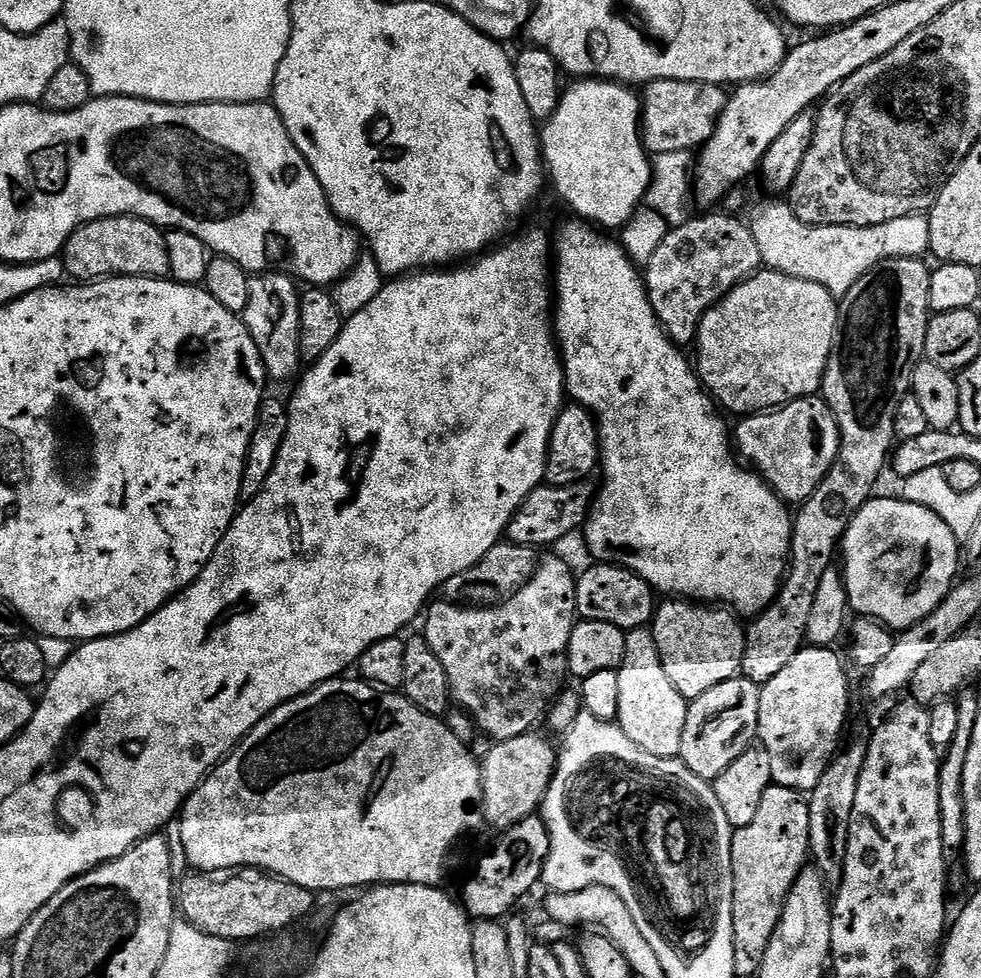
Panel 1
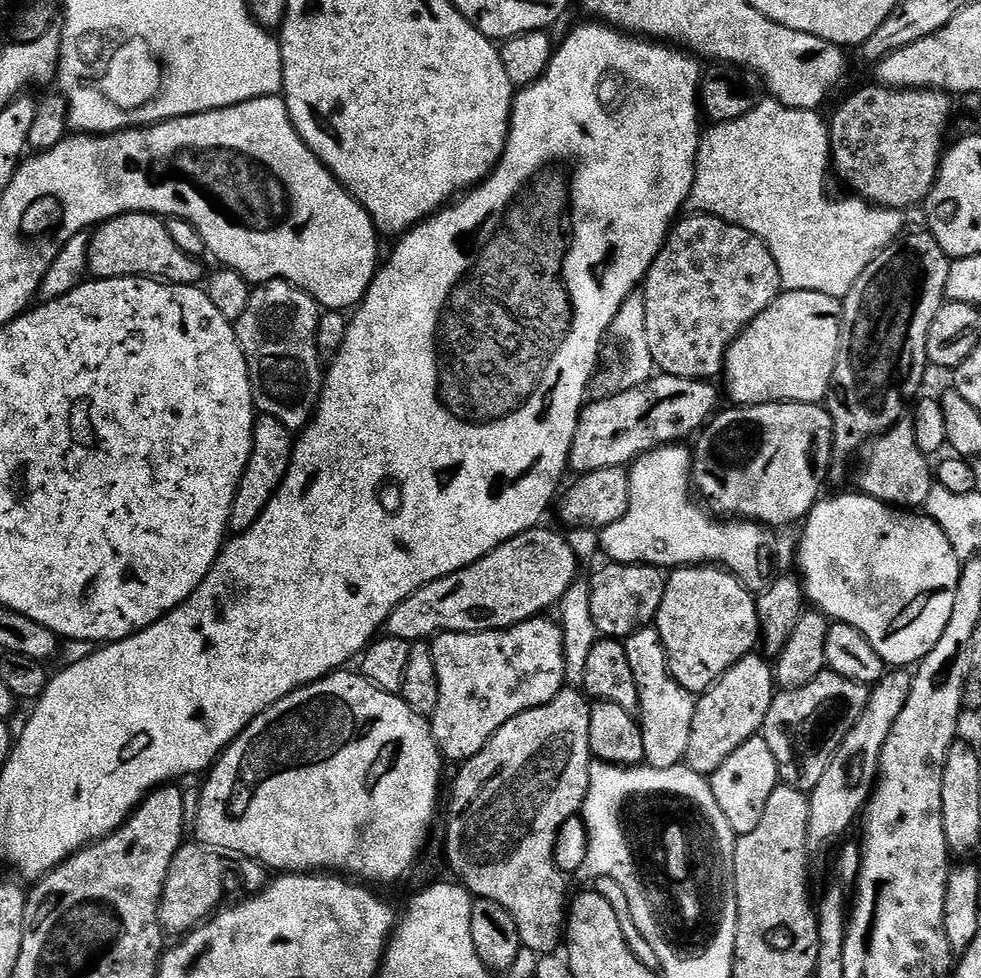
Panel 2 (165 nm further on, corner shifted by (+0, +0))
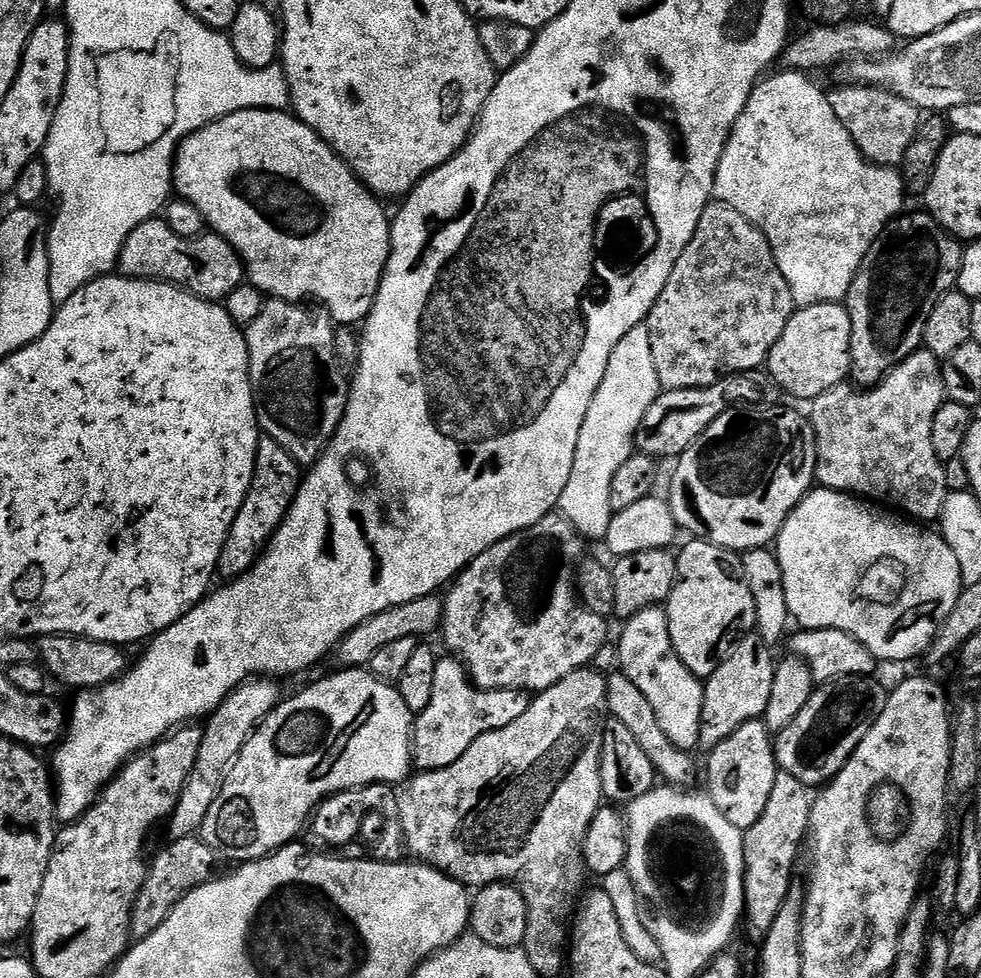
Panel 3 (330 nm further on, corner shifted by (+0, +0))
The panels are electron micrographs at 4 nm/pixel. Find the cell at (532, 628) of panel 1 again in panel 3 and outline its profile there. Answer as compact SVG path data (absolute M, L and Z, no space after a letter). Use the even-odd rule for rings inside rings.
M455 658L447 659L437 659L430 706L419 712L412 725L412 762L417 773L433 772L458 762L482 734L502 730L502 726L510 726L510 722L522 718L530 703L523 692L486 692L475 687L463 664Z

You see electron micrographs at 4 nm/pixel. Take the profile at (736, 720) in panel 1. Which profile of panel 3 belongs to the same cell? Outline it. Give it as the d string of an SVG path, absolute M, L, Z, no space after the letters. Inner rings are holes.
M749 634L736 641L731 652L714 670L714 674L703 681L702 726L699 747L711 750L730 738L738 726L751 720L761 719L770 702L770 689L774 686L774 674L778 663L772 657L773 649L759 634Z

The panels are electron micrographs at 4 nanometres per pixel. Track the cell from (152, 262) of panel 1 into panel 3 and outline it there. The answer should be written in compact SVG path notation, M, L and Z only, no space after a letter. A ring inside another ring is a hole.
M153 218L140 225L128 242L122 246L120 263L118 265L119 275L129 276L132 280L158 280L162 284L173 284L176 288L183 288L185 292L199 296L201 300L223 302L227 300L230 293L245 283L246 269L240 255L232 249L230 242L226 242L221 236L205 234L196 240L178 238L174 230L163 218Z

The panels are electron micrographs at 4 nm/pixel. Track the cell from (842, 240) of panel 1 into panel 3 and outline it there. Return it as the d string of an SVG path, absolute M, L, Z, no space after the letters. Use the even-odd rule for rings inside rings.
M780 70L777 76L771 76L769 75L757 83L752 97L748 100L746 110L740 115L736 129L728 136L728 144L724 148L716 171L714 196L719 203L732 207L742 214L743 218L748 219L764 235L766 242L770 242L774 262L778 262L778 270L782 270L782 278L786 278L786 282L790 286L790 294L797 306L810 308L815 304L834 304L847 297L850 286L860 272L869 252L877 247L878 241L885 235L888 225L905 211L904 179L895 167L874 164L861 154L854 140L850 138L846 126L842 126L838 114L834 114L834 106L830 106L828 101L828 92L825 89L820 89L814 81L808 80L812 78L799 70Z

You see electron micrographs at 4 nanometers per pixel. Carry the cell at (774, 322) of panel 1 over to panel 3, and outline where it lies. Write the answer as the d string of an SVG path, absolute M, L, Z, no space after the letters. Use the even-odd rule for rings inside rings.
M843 303L797 307L786 330L782 330L782 338L778 338L774 350L770 350L766 371L781 393L788 395L789 392L800 400L815 402L839 389L849 379L852 370L851 337L850 314Z

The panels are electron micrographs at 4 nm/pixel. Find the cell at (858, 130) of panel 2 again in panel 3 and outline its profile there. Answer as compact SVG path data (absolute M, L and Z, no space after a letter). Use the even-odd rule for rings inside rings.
M839 87L828 92L828 101L830 106L834 106L834 114L838 114L842 126L846 126L861 154L874 164L900 166L910 149L910 142L914 142L921 109L893 92L887 92L885 88Z

